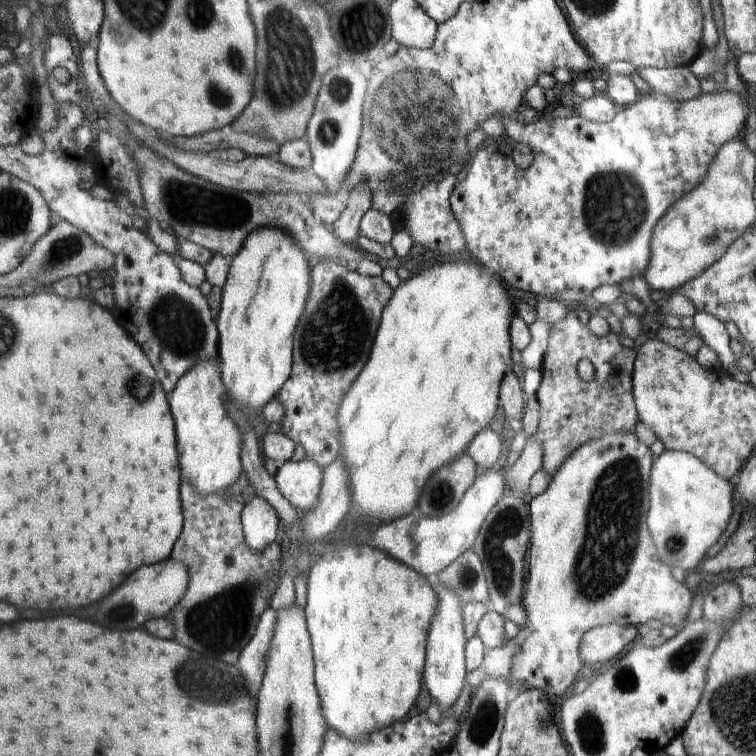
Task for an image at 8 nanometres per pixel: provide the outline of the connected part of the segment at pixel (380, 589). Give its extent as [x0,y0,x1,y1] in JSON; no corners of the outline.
[304,546,438,742]

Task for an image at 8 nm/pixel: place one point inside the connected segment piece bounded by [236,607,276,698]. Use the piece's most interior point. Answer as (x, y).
(252, 663)

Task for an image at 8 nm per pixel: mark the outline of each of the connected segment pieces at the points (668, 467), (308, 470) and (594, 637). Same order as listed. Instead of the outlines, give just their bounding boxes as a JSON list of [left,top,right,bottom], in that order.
[[648,450,734,572],[273,460,323,514],[580,623,638,667]]

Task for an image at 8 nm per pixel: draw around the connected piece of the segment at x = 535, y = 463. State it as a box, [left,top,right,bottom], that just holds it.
[504,436,542,501]

